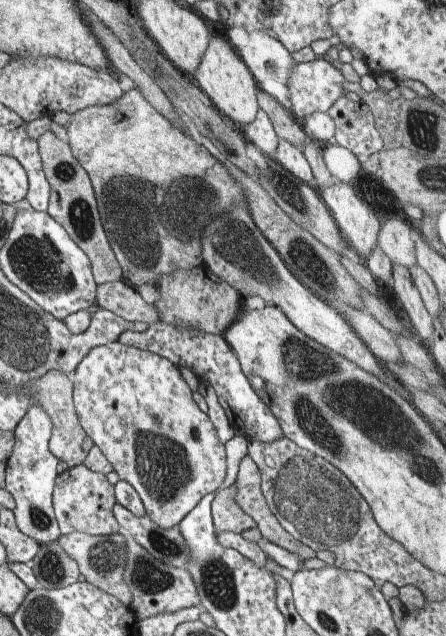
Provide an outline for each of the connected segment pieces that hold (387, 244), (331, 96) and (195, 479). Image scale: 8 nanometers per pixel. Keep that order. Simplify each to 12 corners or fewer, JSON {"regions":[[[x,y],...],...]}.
{"regions":[[[409,221],[382,222],[379,248],[393,265],[408,270],[417,264]],[[326,59],[296,63],[288,80],[300,121],[344,96],[342,72]],[[118,340],[75,368],[84,432],[170,529],[227,475],[180,369]]]}

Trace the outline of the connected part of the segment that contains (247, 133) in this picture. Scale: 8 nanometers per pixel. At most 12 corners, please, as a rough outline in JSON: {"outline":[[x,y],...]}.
{"outline":[[262,108],[240,126],[246,141],[273,158],[279,136]]}

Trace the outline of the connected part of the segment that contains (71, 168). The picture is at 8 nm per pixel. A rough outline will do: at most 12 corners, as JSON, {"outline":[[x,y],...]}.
{"outline":[[37,142],[47,213],[88,255],[98,286],[123,269],[102,230],[93,186],[69,143]]}

